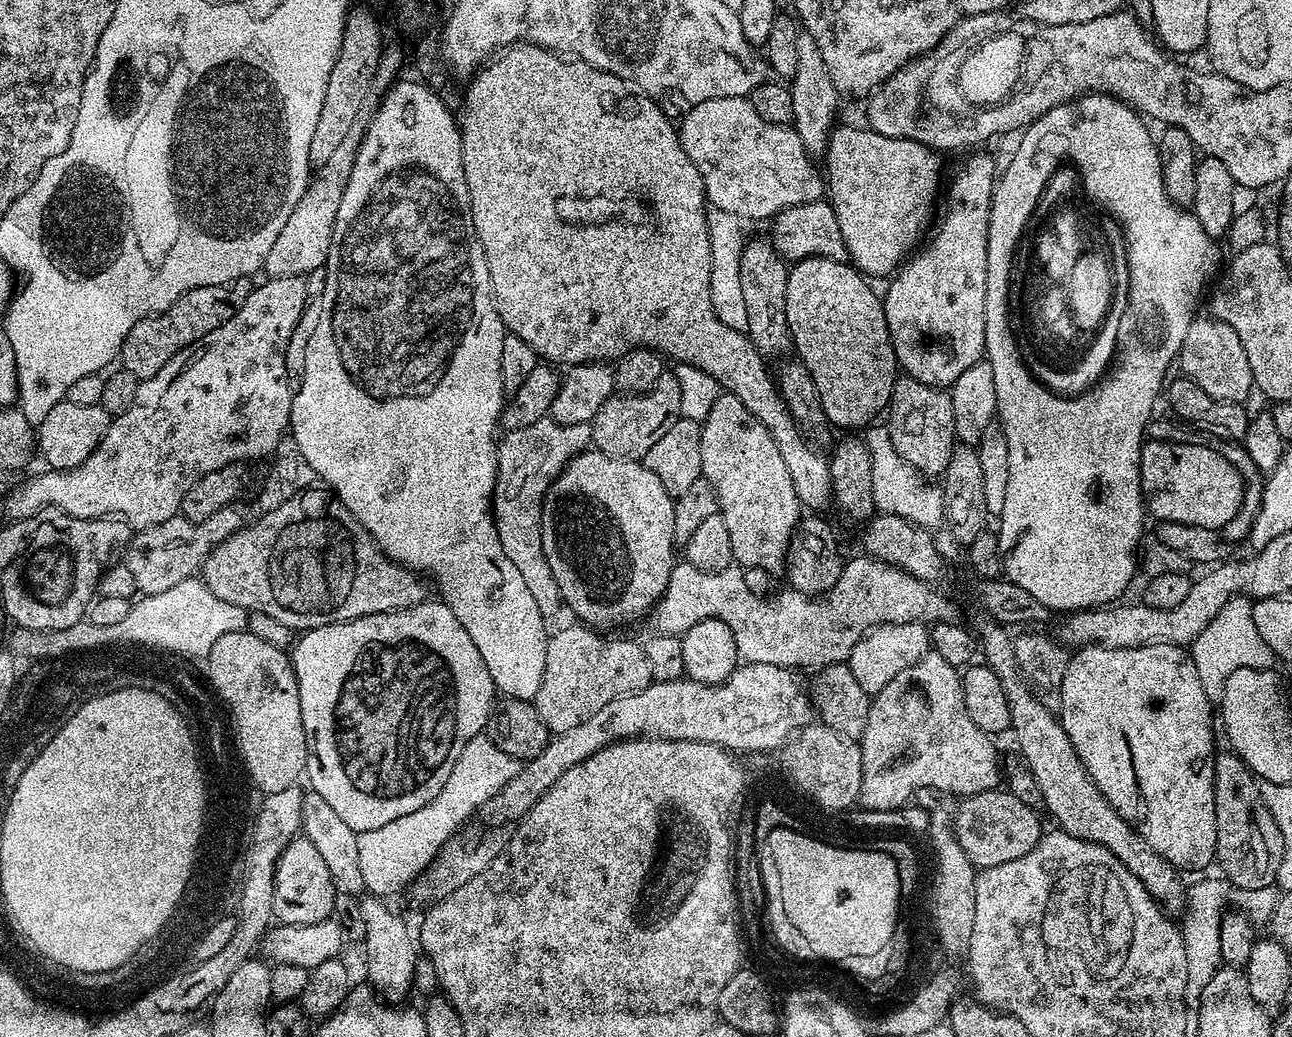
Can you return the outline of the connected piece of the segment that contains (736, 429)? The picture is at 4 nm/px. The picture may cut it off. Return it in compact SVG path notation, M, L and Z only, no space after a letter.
M724 392L710 406L710 412L706 414L700 425L700 441L702 442L700 475L703 479L707 480L708 485L716 492L716 507L722 522L726 524L727 533L730 534L733 561L745 569L764 568L767 564L774 563L775 560L776 563L783 561L788 550L788 543L792 541L792 534L796 531L796 525L801 519L802 505L799 498L794 494L794 486L790 482L790 472L786 470L786 462L782 462L782 456L778 454L778 446L774 442L774 438L770 438L770 430L766 430L766 426L762 426L762 422L758 422L758 418L754 418L754 414L750 414L750 410L746 410L746 406L742 406L742 402L738 398L734 398L734 394Z

